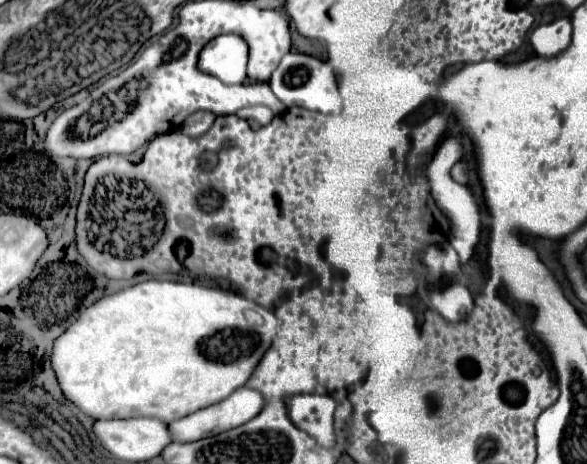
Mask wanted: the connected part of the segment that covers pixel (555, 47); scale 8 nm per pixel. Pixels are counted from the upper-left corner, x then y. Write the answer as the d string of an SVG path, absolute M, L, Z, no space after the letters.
M559 18L551 24L537 26L531 32L529 42L531 42L537 56L555 58L557 54L561 54L571 44L571 22L569 22L569 18Z

